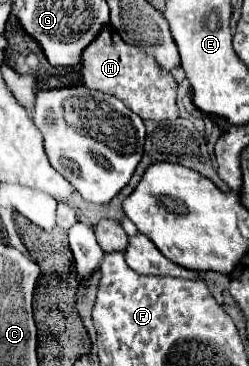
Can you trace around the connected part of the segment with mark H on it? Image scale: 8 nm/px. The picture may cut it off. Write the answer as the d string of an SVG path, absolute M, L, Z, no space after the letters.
M110 26L102 28L98 38L84 50L82 54L82 78L84 84L92 90L100 90L104 94L112 94L126 104L132 112L136 112L142 120L176 120L176 82L172 74L158 68L152 56L138 50L136 46L126 44L116 30Z

